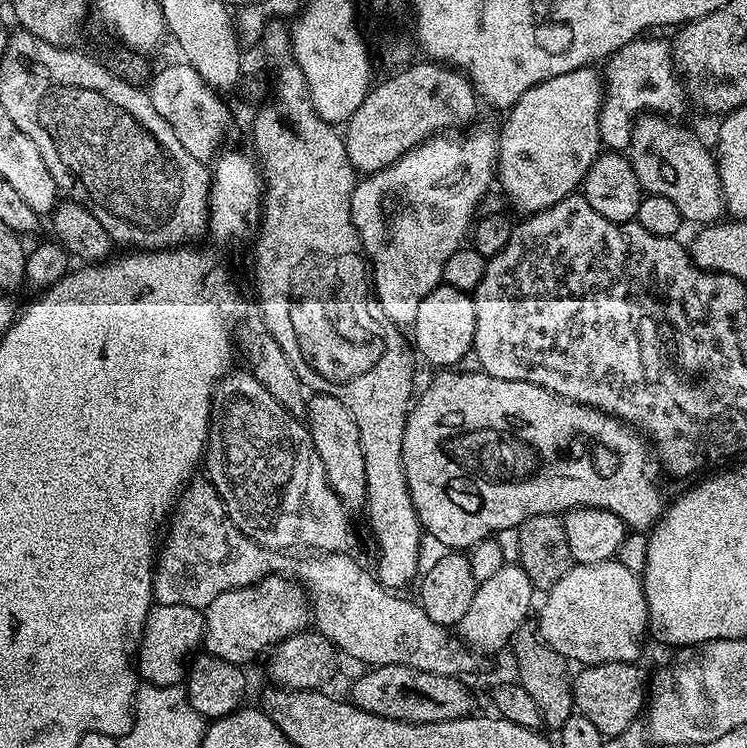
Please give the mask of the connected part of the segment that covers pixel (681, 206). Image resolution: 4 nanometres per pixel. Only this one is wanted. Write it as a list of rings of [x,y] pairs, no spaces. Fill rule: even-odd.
[[[659,114],[641,115],[632,125],[632,141],[626,145],[627,158],[647,195],[670,198],[681,217],[693,220],[696,226],[715,224],[726,212],[716,157],[709,145],[707,148],[690,129],[676,123],[680,122]]]

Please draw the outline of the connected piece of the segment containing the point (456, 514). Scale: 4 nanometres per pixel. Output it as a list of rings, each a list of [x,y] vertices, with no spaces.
[[[440,370],[435,374],[437,376],[429,382],[428,389],[421,396],[419,393],[409,407],[408,421],[402,434],[402,466],[406,474],[408,493],[414,502],[414,510],[420,519],[421,529],[427,535],[438,538],[438,542],[442,542],[445,549],[470,550],[479,540],[500,534],[496,532],[504,532],[507,528],[519,529],[520,523],[534,514],[563,514],[574,508],[601,508],[618,514],[618,518],[622,518],[629,529],[648,530],[655,525],[658,514],[663,513],[666,499],[664,500],[663,490],[656,488],[658,464],[650,455],[649,441],[636,429],[628,427],[624,421],[608,416],[597,408],[587,408],[584,404],[564,400],[542,386],[534,386],[534,382],[494,378],[483,370],[479,372]]]

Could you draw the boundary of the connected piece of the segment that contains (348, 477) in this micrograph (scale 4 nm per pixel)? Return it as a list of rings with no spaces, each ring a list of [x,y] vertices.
[[[316,394],[309,399],[307,419],[312,420],[312,447],[318,458],[322,458],[322,466],[326,470],[330,486],[336,491],[345,508],[355,510],[356,507],[361,507],[366,494],[366,458],[362,458],[358,426],[350,410],[346,410],[346,406],[338,402],[338,398]]]

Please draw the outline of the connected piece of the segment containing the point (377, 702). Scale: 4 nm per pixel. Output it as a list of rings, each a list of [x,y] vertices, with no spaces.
[[[381,664],[369,667],[362,678],[351,681],[351,703],[370,714],[378,714],[391,720],[409,720],[411,724],[429,724],[473,715],[472,696],[463,679],[442,674],[430,674],[426,670],[414,670],[410,666]]]

